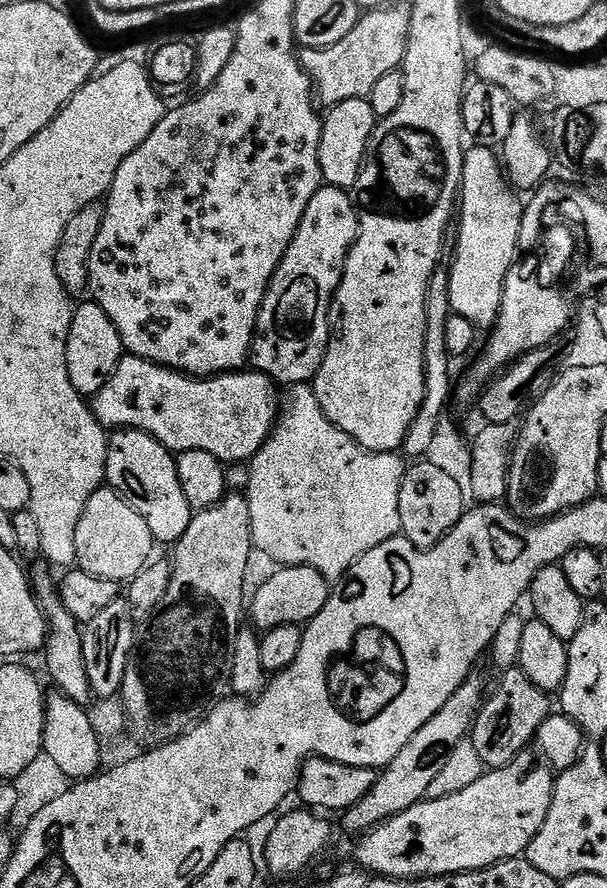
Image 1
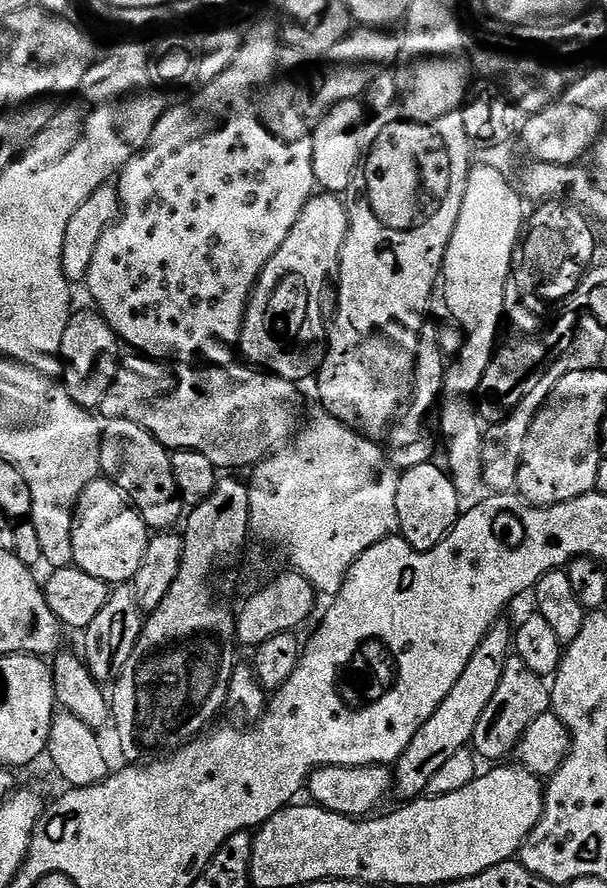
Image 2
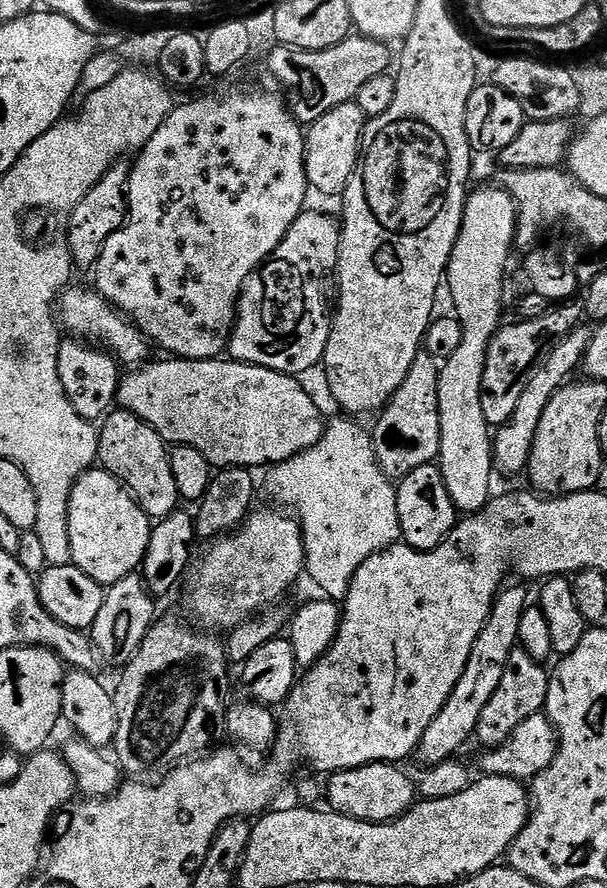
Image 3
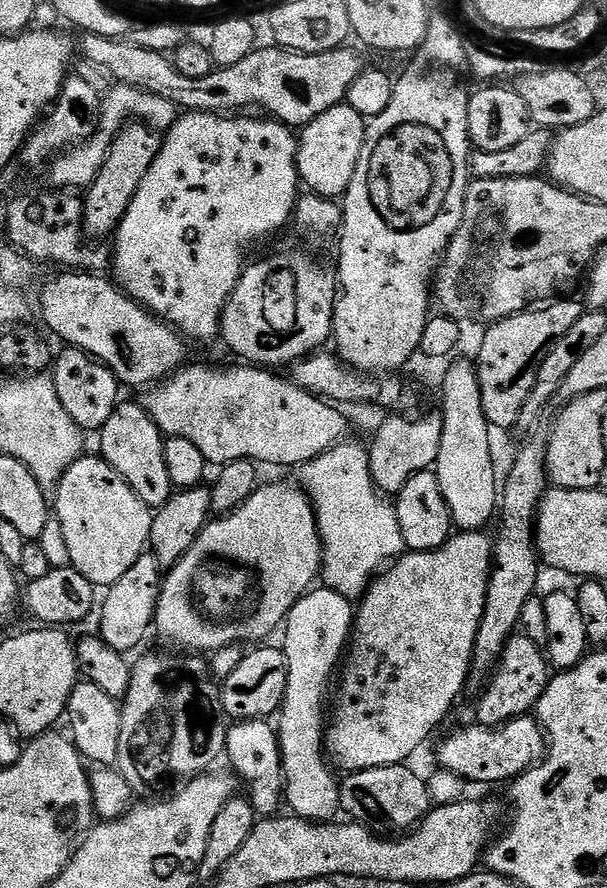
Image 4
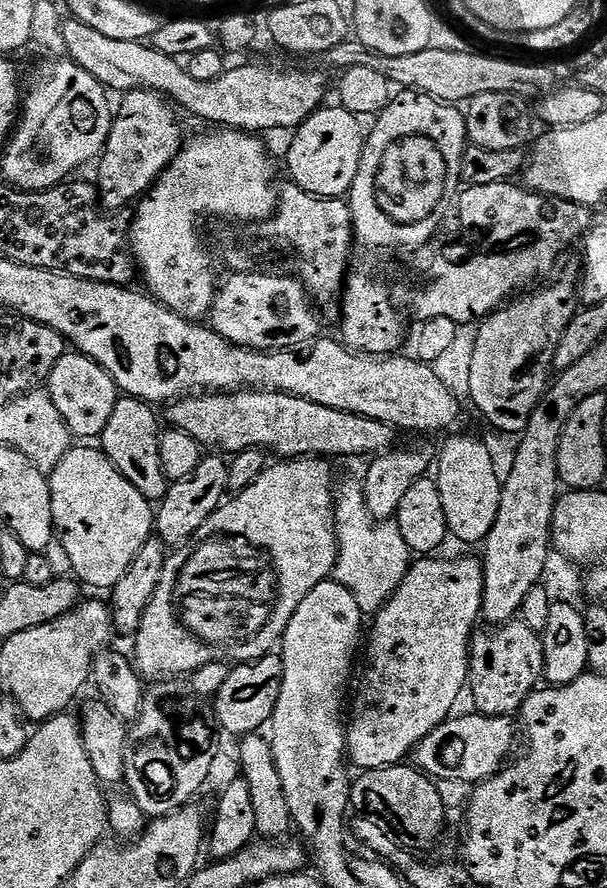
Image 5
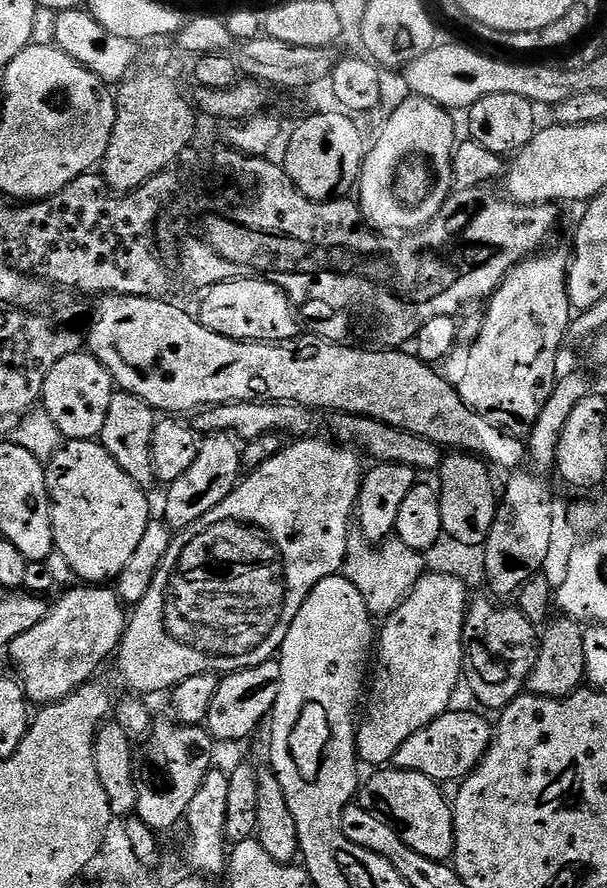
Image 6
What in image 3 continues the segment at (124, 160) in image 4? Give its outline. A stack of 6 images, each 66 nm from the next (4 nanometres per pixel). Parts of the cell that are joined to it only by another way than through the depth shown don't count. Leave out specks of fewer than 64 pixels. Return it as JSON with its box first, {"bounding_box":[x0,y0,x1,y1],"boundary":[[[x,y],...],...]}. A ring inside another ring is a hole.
{"bounding_box":[66,162,129,269],"boundary":[[[124,162],[106,170],[98,186],[94,186],[94,190],[90,190],[90,194],[86,194],[86,198],[82,198],[82,202],[78,202],[67,217],[69,220],[66,243],[68,252],[72,255],[73,265],[77,269],[95,269],[98,258],[102,254],[102,246],[106,246],[106,238],[110,238],[110,234],[114,234],[128,219],[129,173],[129,165]]]}

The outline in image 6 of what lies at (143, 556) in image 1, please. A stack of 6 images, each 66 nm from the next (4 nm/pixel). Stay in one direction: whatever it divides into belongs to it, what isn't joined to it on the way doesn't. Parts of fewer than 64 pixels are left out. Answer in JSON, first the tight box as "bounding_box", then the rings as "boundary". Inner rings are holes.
{"bounding_box":[46,439,154,586],"boundary":[[[99,439],[61,443],[58,451],[53,452],[47,461],[46,486],[52,503],[55,551],[70,562],[70,570],[74,570],[77,581],[88,586],[104,586],[115,581],[122,570],[126,570],[126,562],[130,562],[138,542],[142,542],[142,534],[146,534],[146,526],[154,519],[154,512],[148,505],[149,493],[139,488],[134,478],[130,478],[130,474],[126,474],[126,470],[114,462]]]}

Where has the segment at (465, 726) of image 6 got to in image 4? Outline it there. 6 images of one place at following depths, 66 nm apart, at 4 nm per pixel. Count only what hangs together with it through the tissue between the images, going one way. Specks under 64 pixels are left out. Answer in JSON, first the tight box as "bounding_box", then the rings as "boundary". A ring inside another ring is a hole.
{"bounding_box":[436,715,548,784],"boundary":[[[535,715],[519,716],[498,728],[484,728],[475,722],[469,728],[460,728],[452,732],[440,744],[436,760],[445,772],[460,776],[465,782],[472,780],[476,784],[504,784],[516,779],[524,772],[535,768],[544,759],[548,750],[548,741],[544,727]]]}

